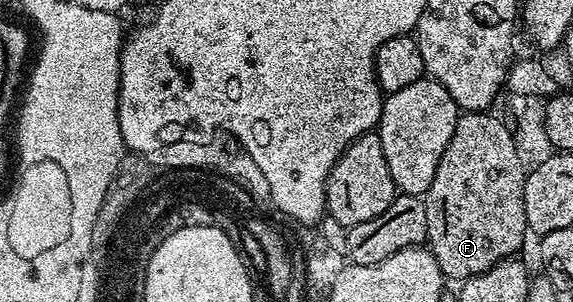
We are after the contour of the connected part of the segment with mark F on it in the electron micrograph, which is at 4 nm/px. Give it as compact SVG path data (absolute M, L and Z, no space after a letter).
M466 111L456 122L454 137L438 161L438 173L434 173L434 185L424 194L427 246L438 261L440 271L449 280L472 279L478 273L488 271L495 263L513 258L521 250L528 222L524 208L524 177L526 163L516 148L513 128L508 127L488 111Z

